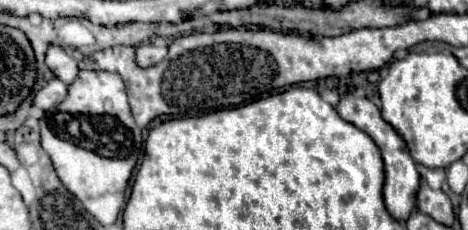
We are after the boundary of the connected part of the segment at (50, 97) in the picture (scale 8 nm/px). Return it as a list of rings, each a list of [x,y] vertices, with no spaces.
[[[53,77],[51,81],[47,81],[47,83],[35,93],[33,105],[35,105],[35,107],[41,107],[41,109],[49,109],[51,105],[59,103],[65,95],[67,95],[67,85],[65,85],[63,81],[59,81],[57,77]]]

